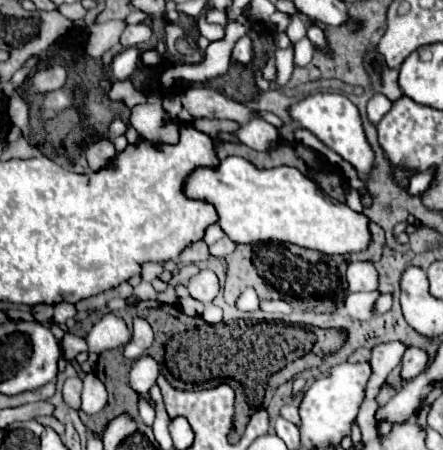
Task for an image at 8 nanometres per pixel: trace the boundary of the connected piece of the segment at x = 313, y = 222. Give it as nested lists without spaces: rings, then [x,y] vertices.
[[[228,156],[218,166],[194,168],[182,186],[192,200],[210,202],[218,214],[218,226],[236,244],[264,240],[292,242],[322,254],[360,252],[370,244],[368,218],[324,194],[316,182],[290,166],[256,168],[240,156]]]

